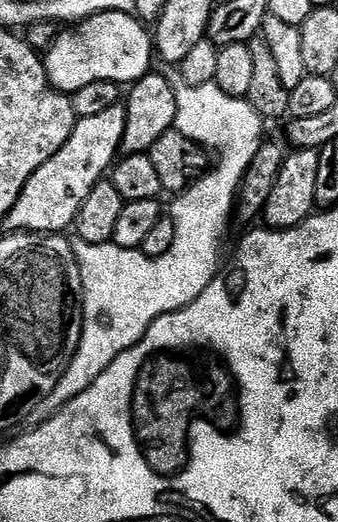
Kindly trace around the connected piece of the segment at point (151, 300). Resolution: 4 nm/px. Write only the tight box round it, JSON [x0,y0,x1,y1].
[33,82,265,424]

